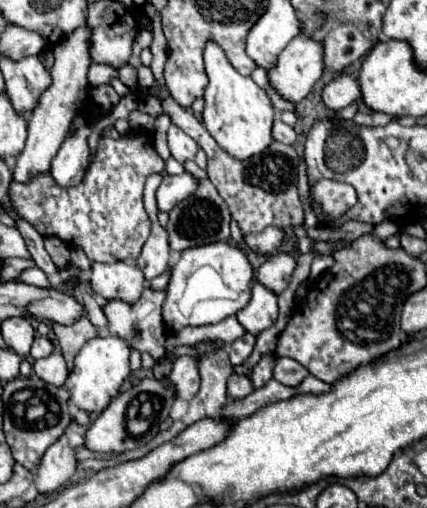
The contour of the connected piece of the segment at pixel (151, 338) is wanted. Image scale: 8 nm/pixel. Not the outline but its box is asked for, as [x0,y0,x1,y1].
[102,286,170,362]

